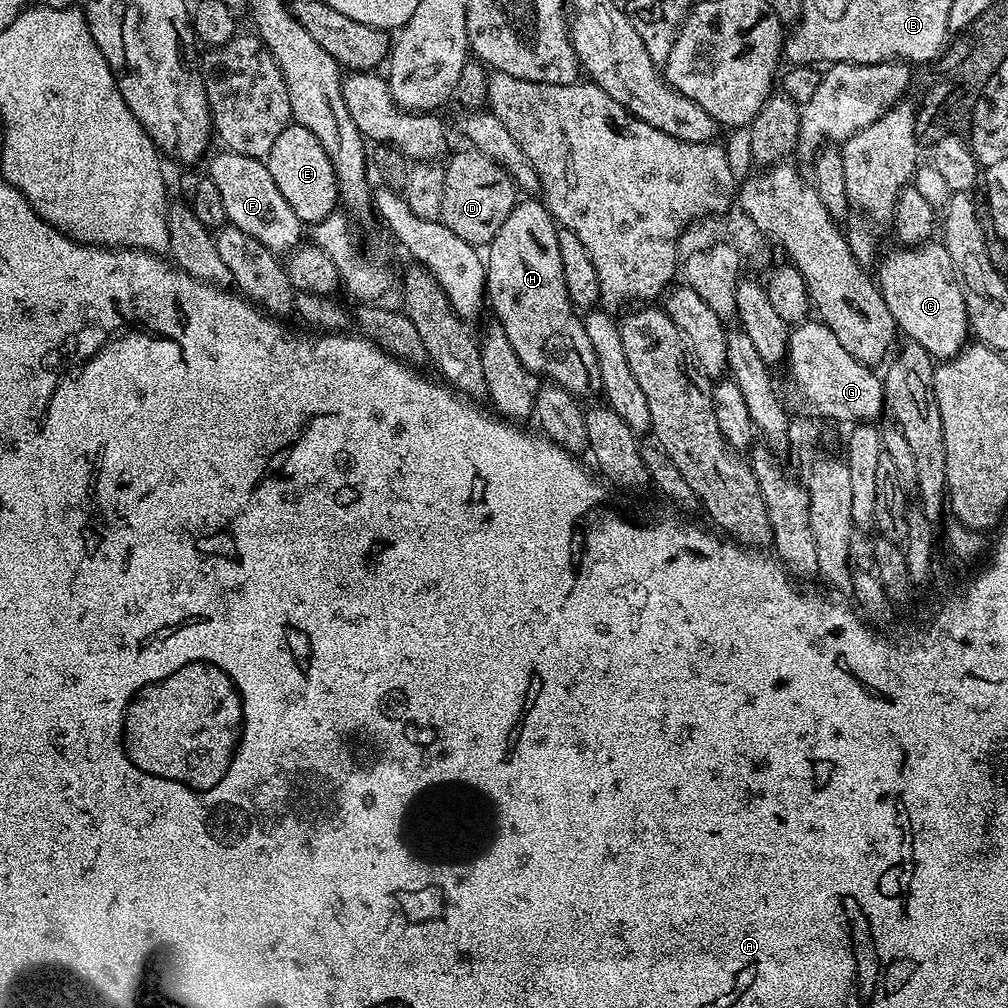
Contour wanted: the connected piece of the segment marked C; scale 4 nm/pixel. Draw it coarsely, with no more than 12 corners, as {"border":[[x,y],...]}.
{"border":[[943,243],[900,246],[878,283],[897,329],[937,361],[970,340]]}

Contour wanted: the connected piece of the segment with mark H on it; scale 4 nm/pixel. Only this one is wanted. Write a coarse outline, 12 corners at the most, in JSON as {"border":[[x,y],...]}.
{"border":[[547,204],[486,248],[486,300],[522,366],[583,398],[598,360]]}

